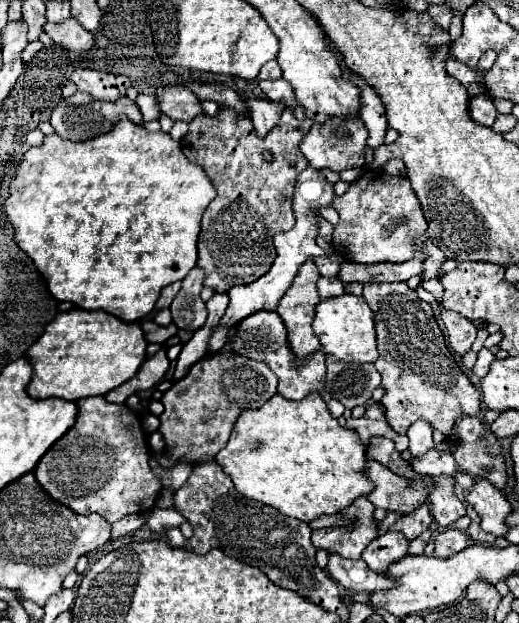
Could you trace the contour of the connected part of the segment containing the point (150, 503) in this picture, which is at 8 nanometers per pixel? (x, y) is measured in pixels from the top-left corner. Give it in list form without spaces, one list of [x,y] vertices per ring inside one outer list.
[[[104,397],[80,399],[78,409],[80,411],[76,425],[64,437],[60,437],[36,465],[34,471],[36,481],[44,487],[44,491],[52,499],[70,507],[74,513],[90,515],[92,511],[102,511],[110,523],[116,523],[130,513],[152,511],[162,485],[148,465],[150,449],[146,443],[146,433],[140,423],[140,415],[128,409],[126,405],[110,405]]]

